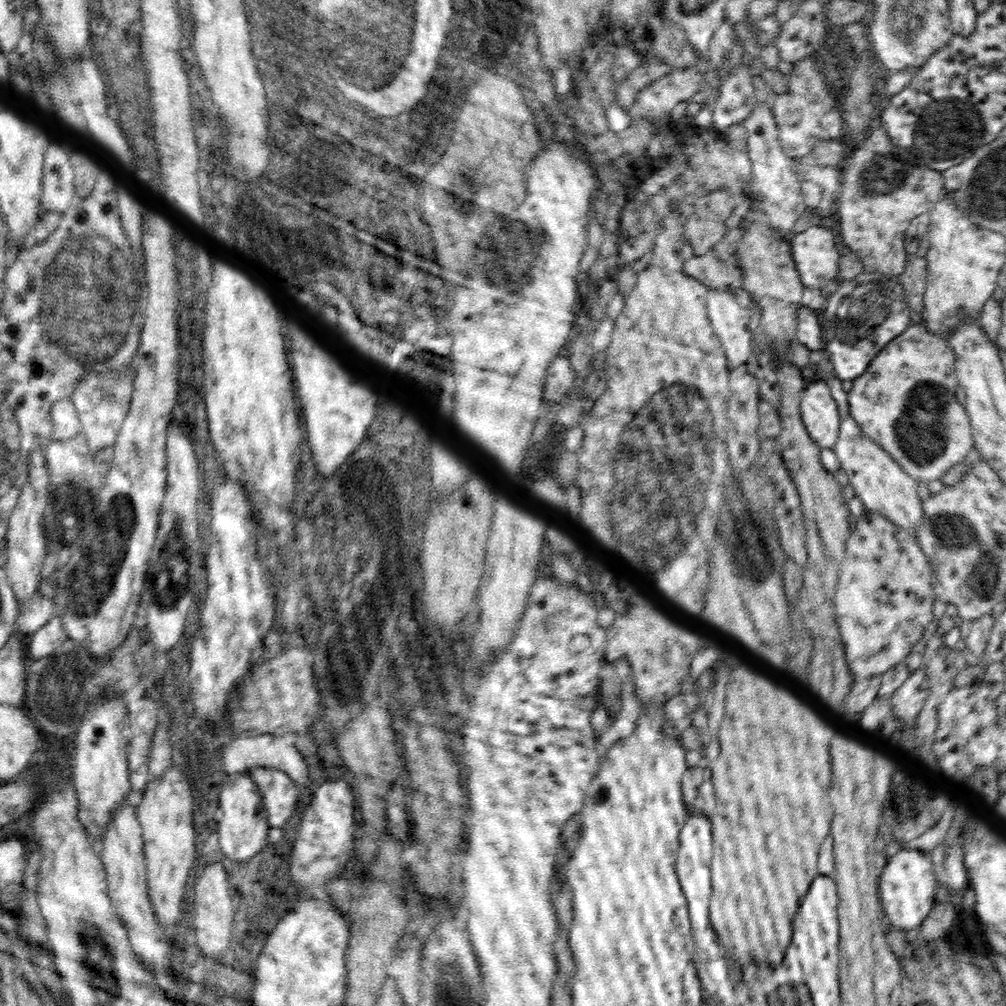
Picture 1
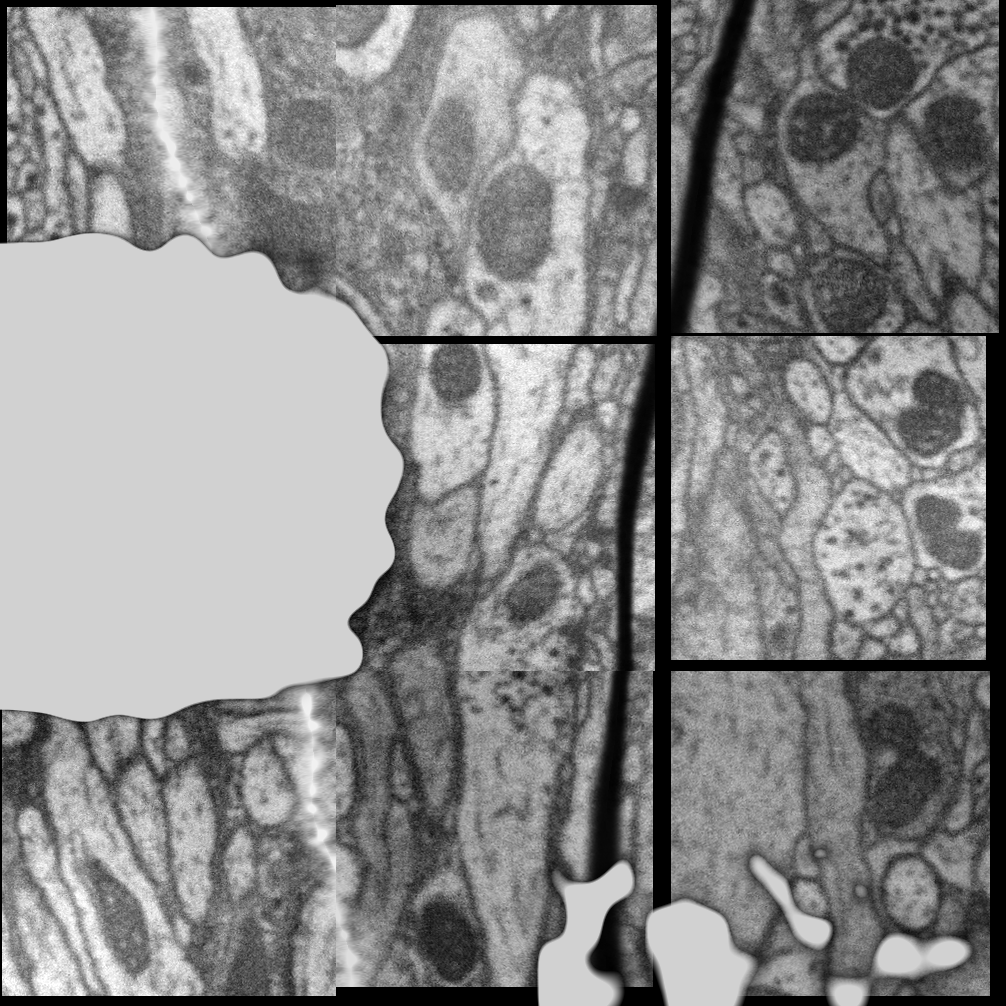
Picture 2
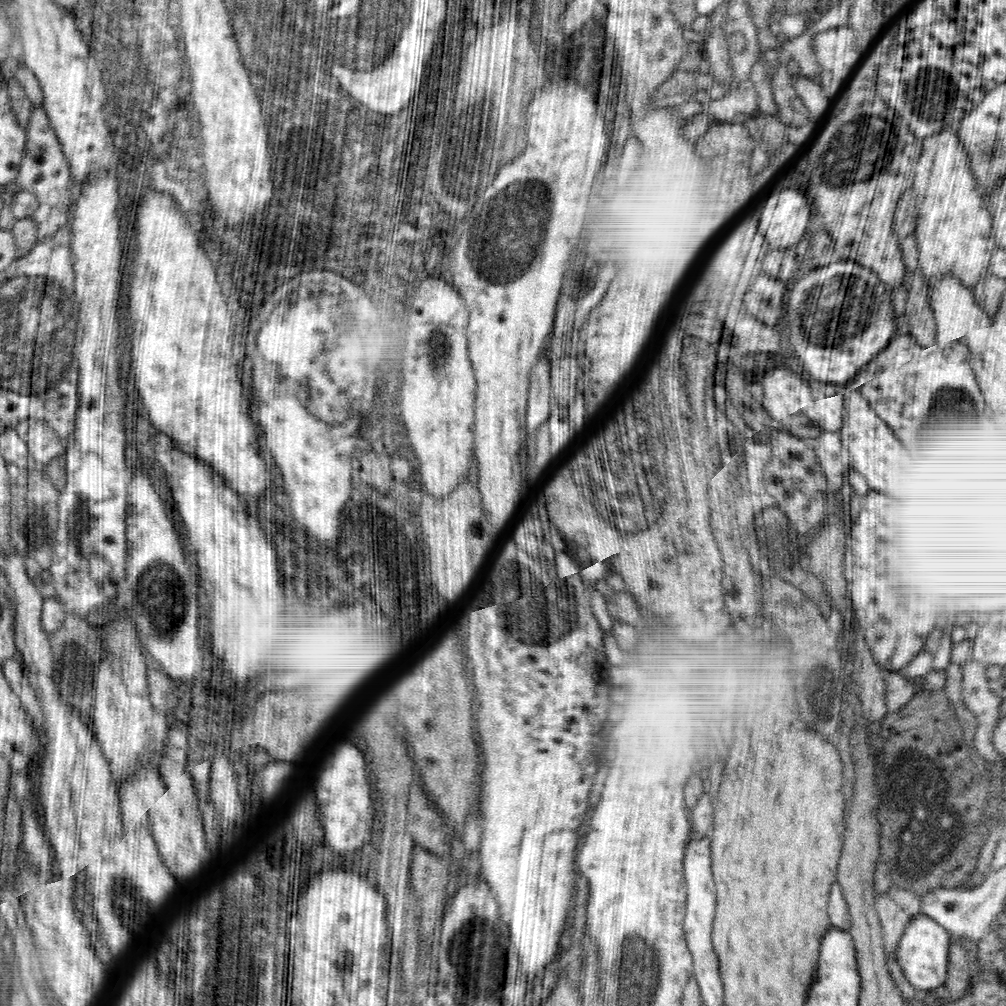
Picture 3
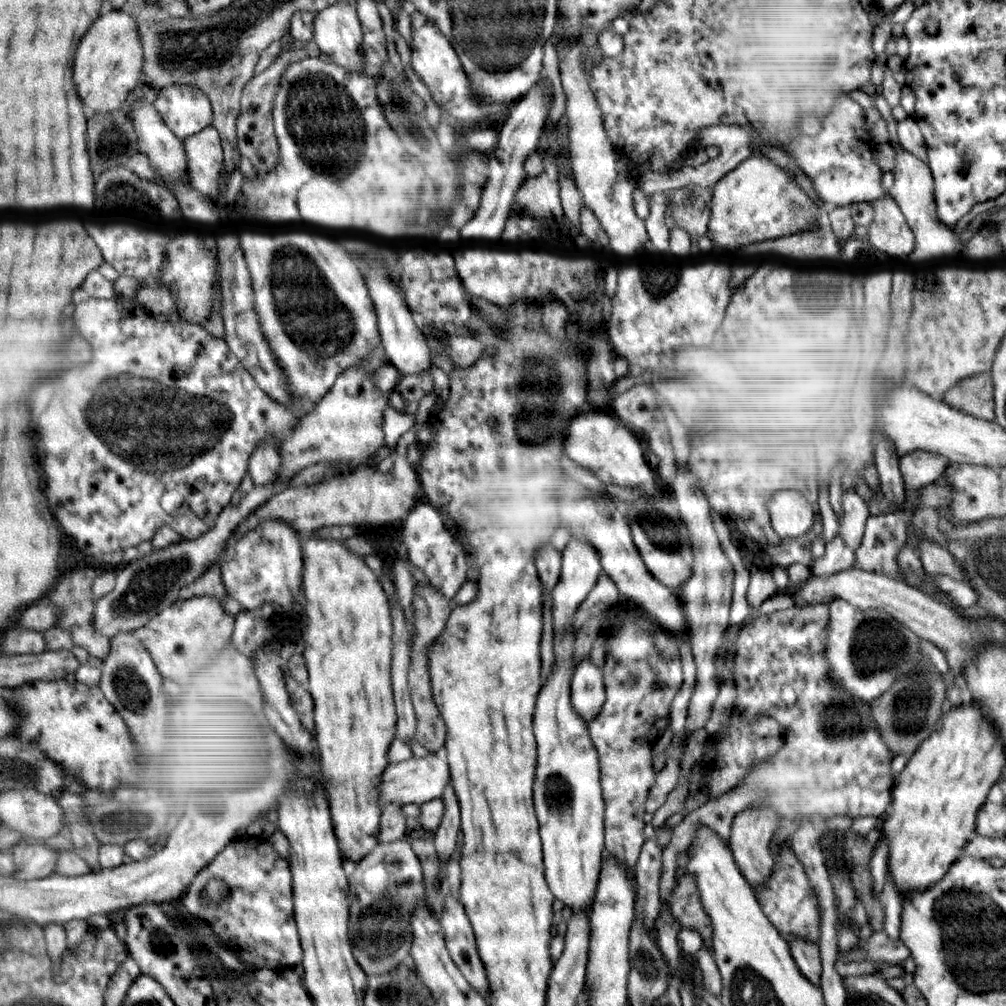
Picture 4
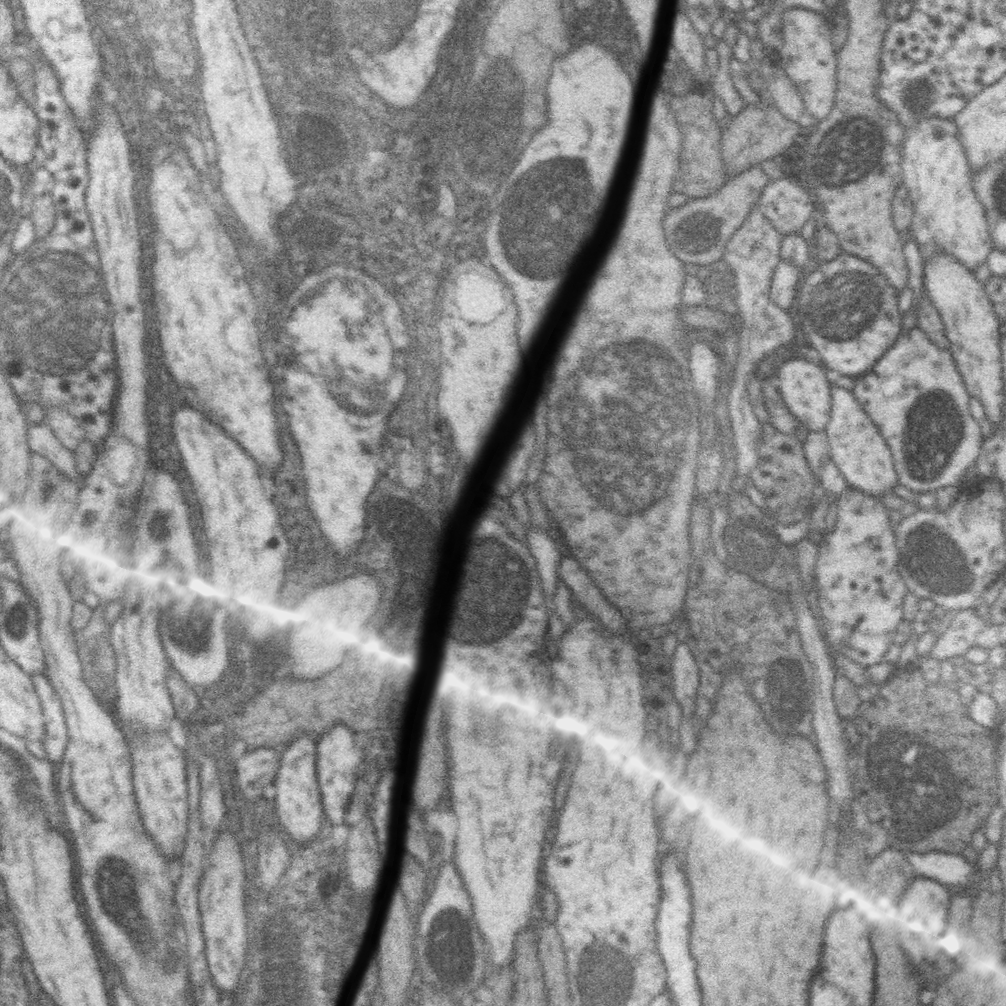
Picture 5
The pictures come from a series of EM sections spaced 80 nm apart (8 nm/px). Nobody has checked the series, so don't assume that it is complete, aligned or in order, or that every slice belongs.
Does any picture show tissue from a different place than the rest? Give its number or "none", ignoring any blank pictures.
4

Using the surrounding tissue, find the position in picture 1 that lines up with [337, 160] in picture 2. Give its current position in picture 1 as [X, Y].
[352, 193]

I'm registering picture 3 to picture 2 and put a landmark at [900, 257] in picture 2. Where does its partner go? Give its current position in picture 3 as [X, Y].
[906, 273]

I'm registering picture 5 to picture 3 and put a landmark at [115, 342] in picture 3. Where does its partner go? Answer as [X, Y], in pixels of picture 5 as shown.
[144, 321]

